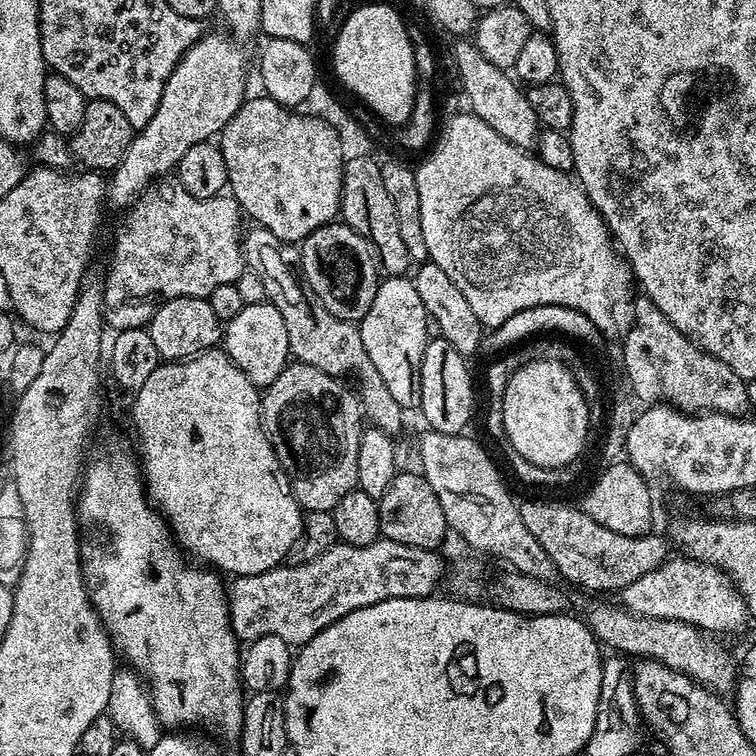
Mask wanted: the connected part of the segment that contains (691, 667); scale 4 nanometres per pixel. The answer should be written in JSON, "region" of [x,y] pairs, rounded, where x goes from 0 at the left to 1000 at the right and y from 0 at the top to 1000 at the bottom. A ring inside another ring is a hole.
{"region":[[[794,799],[790,804],[783,804],[775,813],[775,824],[783,833],[783,840],[800,858],[811,857],[815,862],[828,862],[835,870],[857,869],[870,873],[888,884],[896,884],[899,889],[906,889],[914,899],[922,899],[933,910],[954,913],[952,910],[967,911],[971,905],[971,878],[963,874],[963,868],[946,852],[946,845],[938,844],[927,832],[919,831],[915,825],[897,823],[896,820],[872,820],[858,815],[840,815],[839,811],[827,807],[824,803],[813,804],[810,799]]]}

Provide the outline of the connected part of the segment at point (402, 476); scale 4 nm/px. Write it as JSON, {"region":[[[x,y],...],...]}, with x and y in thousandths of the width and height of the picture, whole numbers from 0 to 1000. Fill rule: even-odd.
{"region":[[[525,623],[521,638],[511,647],[511,653],[500,664],[503,669],[503,708],[509,714],[520,714],[532,722],[548,722],[558,728],[577,728],[583,722],[587,708],[595,700],[590,690],[590,680],[585,680],[585,664],[579,664],[579,653],[569,648],[569,638],[554,623]]]}

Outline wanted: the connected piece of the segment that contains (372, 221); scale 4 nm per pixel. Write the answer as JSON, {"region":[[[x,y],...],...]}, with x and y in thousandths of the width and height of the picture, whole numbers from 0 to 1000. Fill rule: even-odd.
{"region":[[[488,205],[455,213],[455,250],[450,258],[450,286],[454,295],[462,296],[474,310],[487,316],[487,321],[492,324],[500,340],[501,353],[513,365],[534,365],[546,345],[532,321],[532,308],[526,306],[526,278],[521,278],[521,266],[516,263],[516,255],[505,242],[505,221],[501,216],[496,217],[493,212]]]}

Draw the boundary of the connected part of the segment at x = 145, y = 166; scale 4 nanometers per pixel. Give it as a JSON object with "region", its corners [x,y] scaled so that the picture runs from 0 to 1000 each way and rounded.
{"region":[[[286,42],[282,48],[266,46],[257,62],[238,78],[235,87],[225,98],[204,156],[198,156],[198,161],[176,179],[161,214],[155,222],[148,224],[140,243],[142,263],[149,265],[160,278],[168,276],[197,243],[221,234],[238,216],[241,204],[251,198],[251,193],[290,181],[296,168],[307,160],[310,151],[317,144],[317,139],[323,136],[325,131],[323,115],[327,111],[328,74],[323,70],[321,61],[311,58],[296,42]]]}

